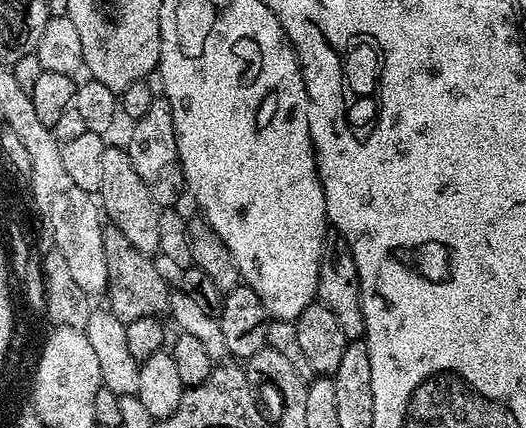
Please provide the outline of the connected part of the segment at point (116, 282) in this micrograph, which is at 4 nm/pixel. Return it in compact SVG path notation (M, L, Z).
M111 224L105 225L102 236L102 249L106 252L106 268L108 269L108 289L106 291L107 307L118 320L126 324L134 320L142 320L142 316L155 318L163 315L168 308L170 287L166 279L160 275L158 267L152 263L149 255L138 252Z

